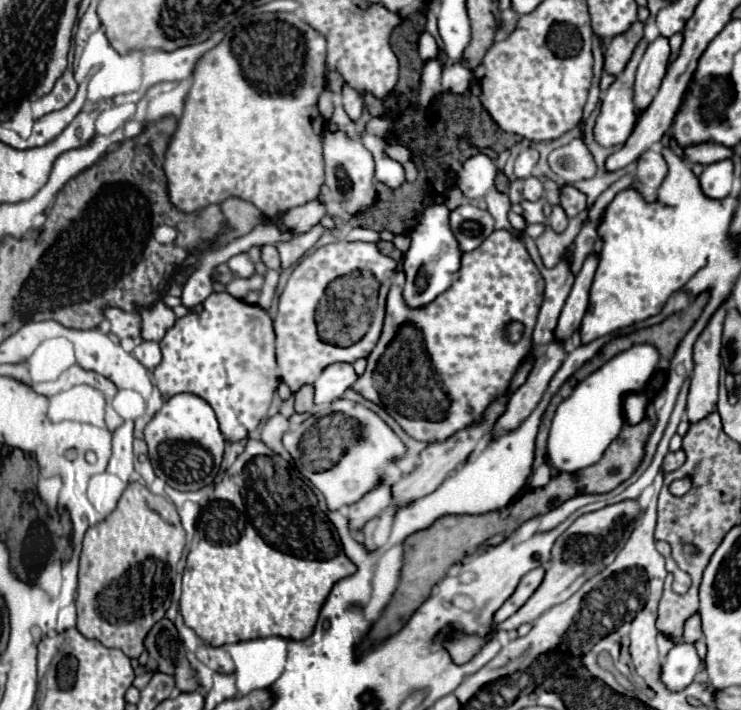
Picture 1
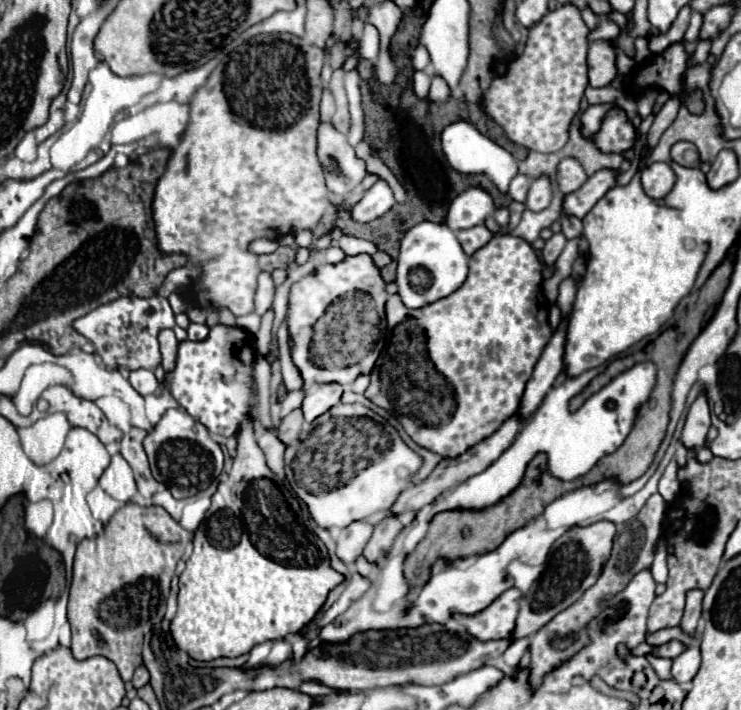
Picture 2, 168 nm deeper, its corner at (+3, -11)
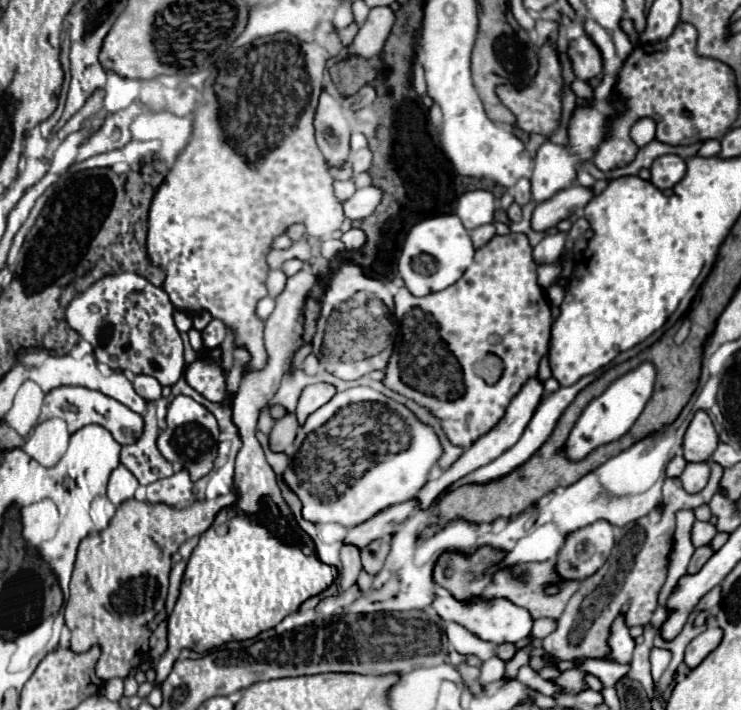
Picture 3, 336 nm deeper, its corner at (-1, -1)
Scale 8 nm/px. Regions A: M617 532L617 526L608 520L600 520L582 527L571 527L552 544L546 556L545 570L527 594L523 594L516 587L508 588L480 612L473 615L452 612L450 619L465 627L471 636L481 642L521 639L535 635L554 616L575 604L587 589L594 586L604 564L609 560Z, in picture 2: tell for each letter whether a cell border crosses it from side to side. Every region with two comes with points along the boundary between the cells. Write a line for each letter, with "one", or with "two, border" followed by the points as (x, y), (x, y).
A: two, border (524, 594), (519, 601), (512, 633), (513, 638)

